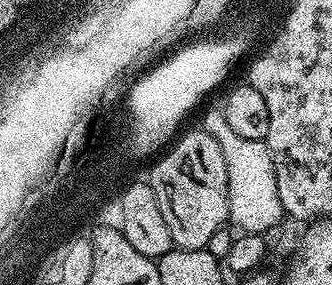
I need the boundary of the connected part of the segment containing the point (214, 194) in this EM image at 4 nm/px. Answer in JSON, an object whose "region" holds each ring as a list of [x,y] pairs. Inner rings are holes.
{"region":[[[196,129],[190,134],[182,133],[152,163],[153,171],[147,175],[149,187],[155,192],[155,200],[159,200],[163,220],[167,220],[171,240],[178,250],[206,249],[211,236],[229,222],[229,185],[223,152],[205,129]]]}

